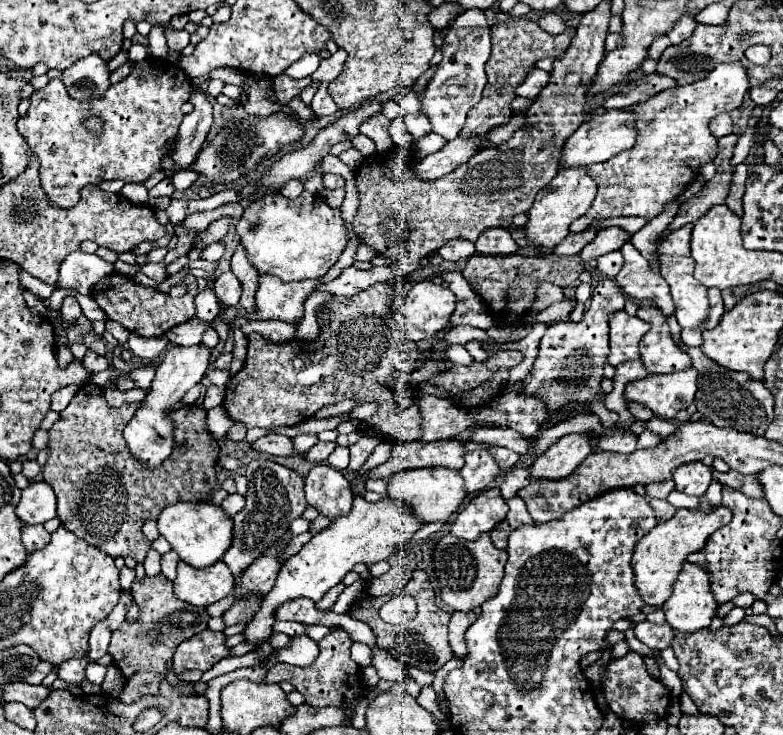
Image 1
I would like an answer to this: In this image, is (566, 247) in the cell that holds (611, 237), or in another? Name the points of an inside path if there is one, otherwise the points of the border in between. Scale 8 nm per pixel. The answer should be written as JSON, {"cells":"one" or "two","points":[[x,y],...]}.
{"cells":"two","points":[[575,256],[578,252],[580,252],[582,248],[586,247],[586,244],[588,242],[591,242],[593,240],[595,233],[598,233],[599,229]]}

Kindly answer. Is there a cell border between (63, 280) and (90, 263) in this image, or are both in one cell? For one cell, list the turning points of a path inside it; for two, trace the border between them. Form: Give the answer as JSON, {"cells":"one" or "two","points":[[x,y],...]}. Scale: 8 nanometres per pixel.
{"cells":"one","points":[[84,262]]}

